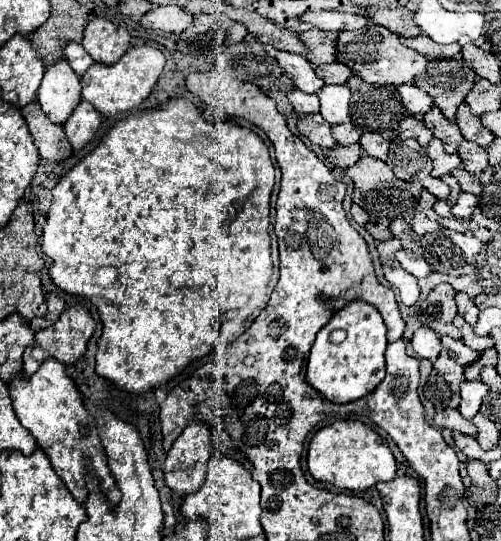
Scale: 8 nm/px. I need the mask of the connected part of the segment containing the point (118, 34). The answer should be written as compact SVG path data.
M93 17L85 27L81 45L99 63L115 63L129 47L131 35L125 27L111 23L105 17Z

